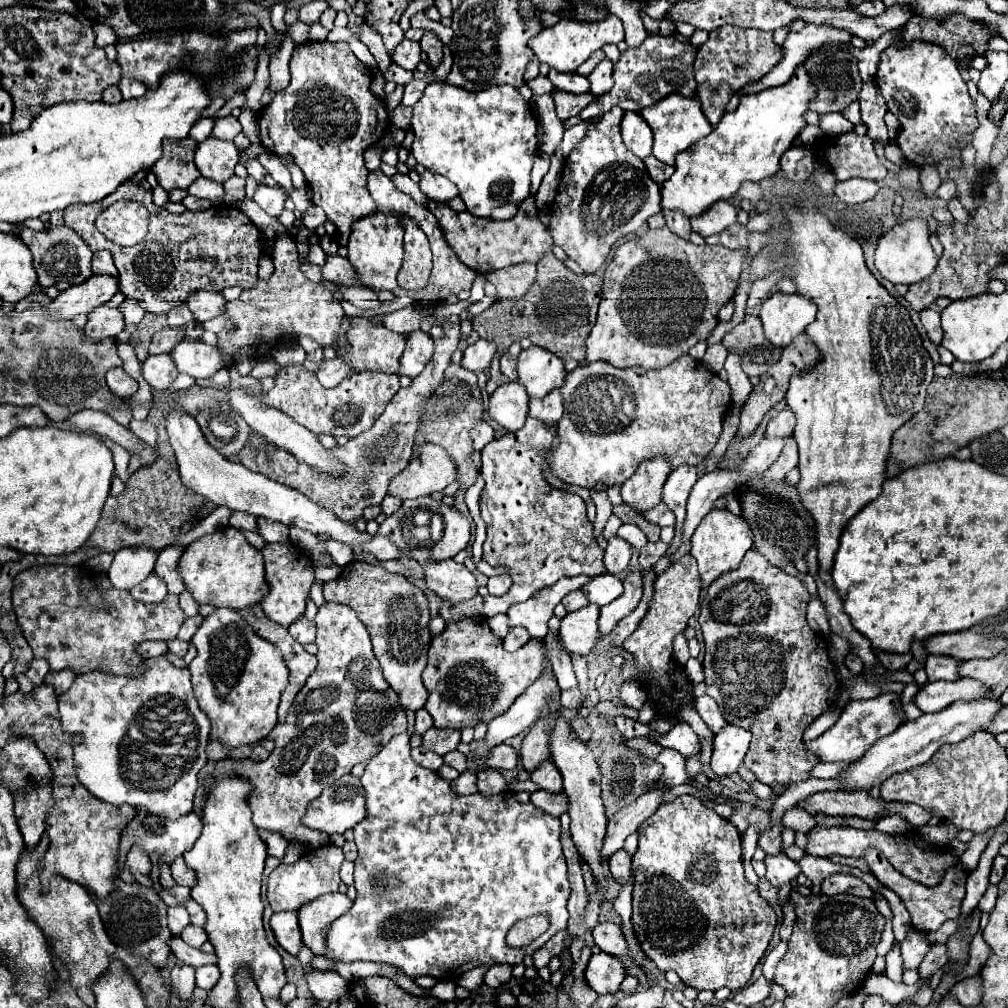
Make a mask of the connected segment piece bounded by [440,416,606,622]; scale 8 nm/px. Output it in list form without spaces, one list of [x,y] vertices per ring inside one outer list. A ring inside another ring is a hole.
[[[528,416],[522,430],[494,438],[492,442],[488,442],[484,446],[482,468],[480,468],[480,474],[486,482],[484,490],[480,494],[480,514],[482,514],[482,520],[486,522],[486,534],[488,534],[488,538],[486,538],[488,542],[484,542],[484,560],[490,566],[508,568],[508,574],[512,578],[512,586],[506,596],[481,596],[478,594],[464,604],[448,604],[442,600],[440,614],[444,614],[446,622],[460,620],[470,614],[472,616],[480,614],[486,618],[496,616],[500,612],[506,612],[516,602],[526,602],[534,592],[538,592],[546,586],[552,586],[562,576],[578,576],[578,574],[596,576],[596,574],[606,572],[606,566],[602,562],[604,550],[594,540],[592,522],[586,516],[584,500],[572,492],[552,488],[544,478],[544,470],[542,470],[544,456],[546,456],[546,452],[550,452],[554,436],[556,436],[556,424],[544,424],[544,422]]]

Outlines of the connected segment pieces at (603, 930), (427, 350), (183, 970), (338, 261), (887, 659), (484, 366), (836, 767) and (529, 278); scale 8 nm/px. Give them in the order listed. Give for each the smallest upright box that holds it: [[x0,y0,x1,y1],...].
[[592,922,630,958],[400,330,434,378],[172,960,196,1000],[322,256,364,286],[876,652,912,672],[460,340,496,372],[810,762,848,778],[486,264,536,300]]

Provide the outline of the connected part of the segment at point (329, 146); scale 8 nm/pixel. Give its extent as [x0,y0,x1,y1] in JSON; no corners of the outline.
[258,42,390,246]

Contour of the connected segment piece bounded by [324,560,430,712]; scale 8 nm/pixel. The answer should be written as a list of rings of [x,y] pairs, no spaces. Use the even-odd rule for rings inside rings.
[[[354,560],[352,564],[344,566],[336,580],[324,584],[324,598],[326,602],[348,604],[366,624],[374,644],[374,654],[380,662],[386,682],[398,694],[400,706],[414,712],[424,708],[428,692],[422,684],[422,672],[426,668],[430,644],[430,610],[424,592],[408,582],[402,574],[392,574],[382,566]]]

